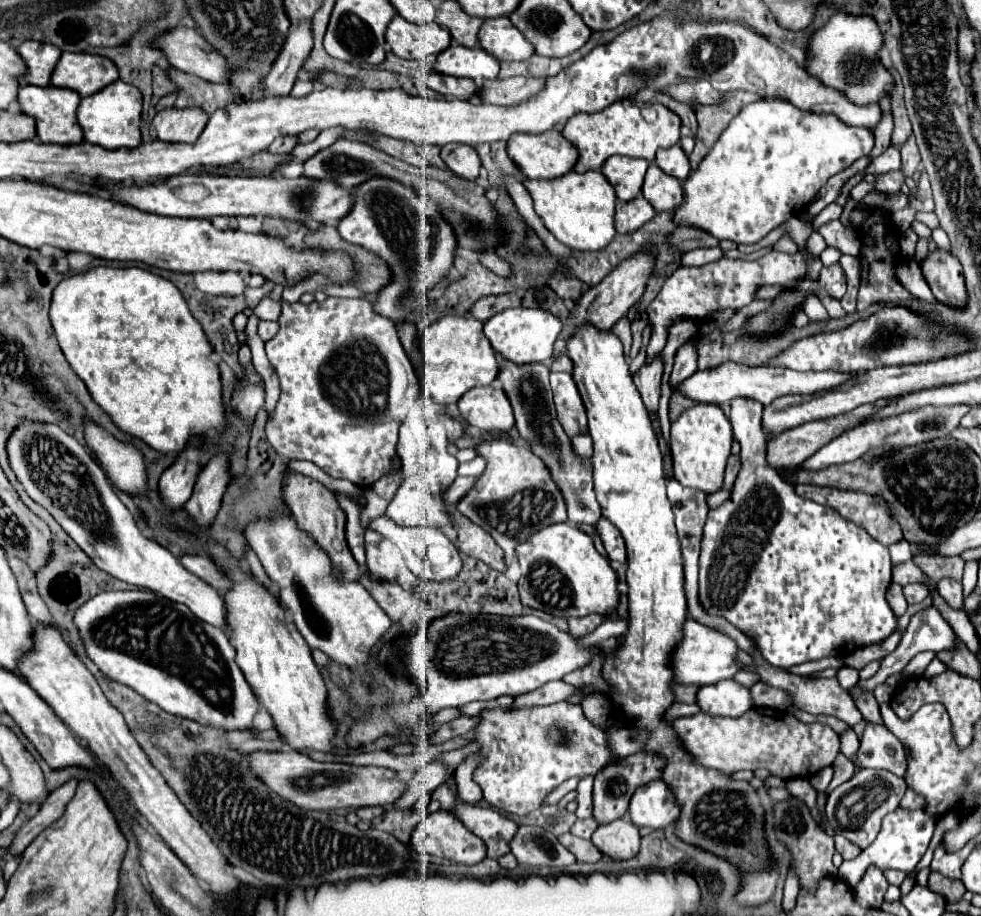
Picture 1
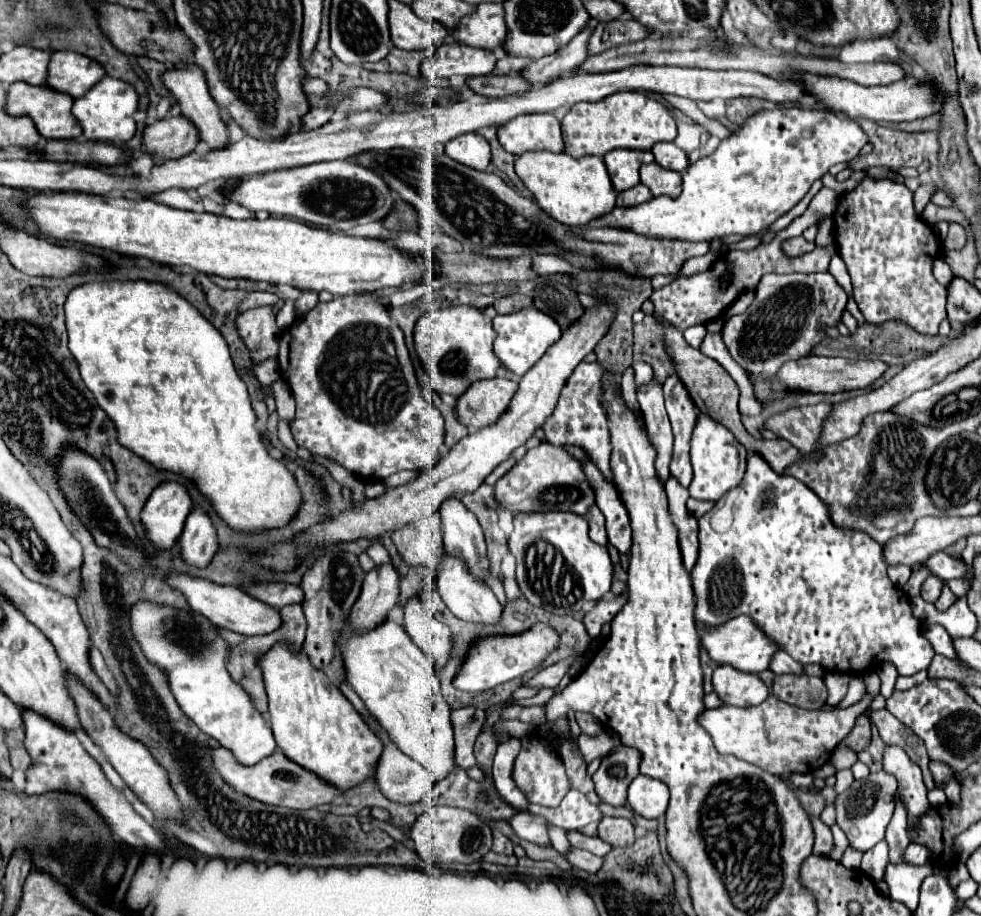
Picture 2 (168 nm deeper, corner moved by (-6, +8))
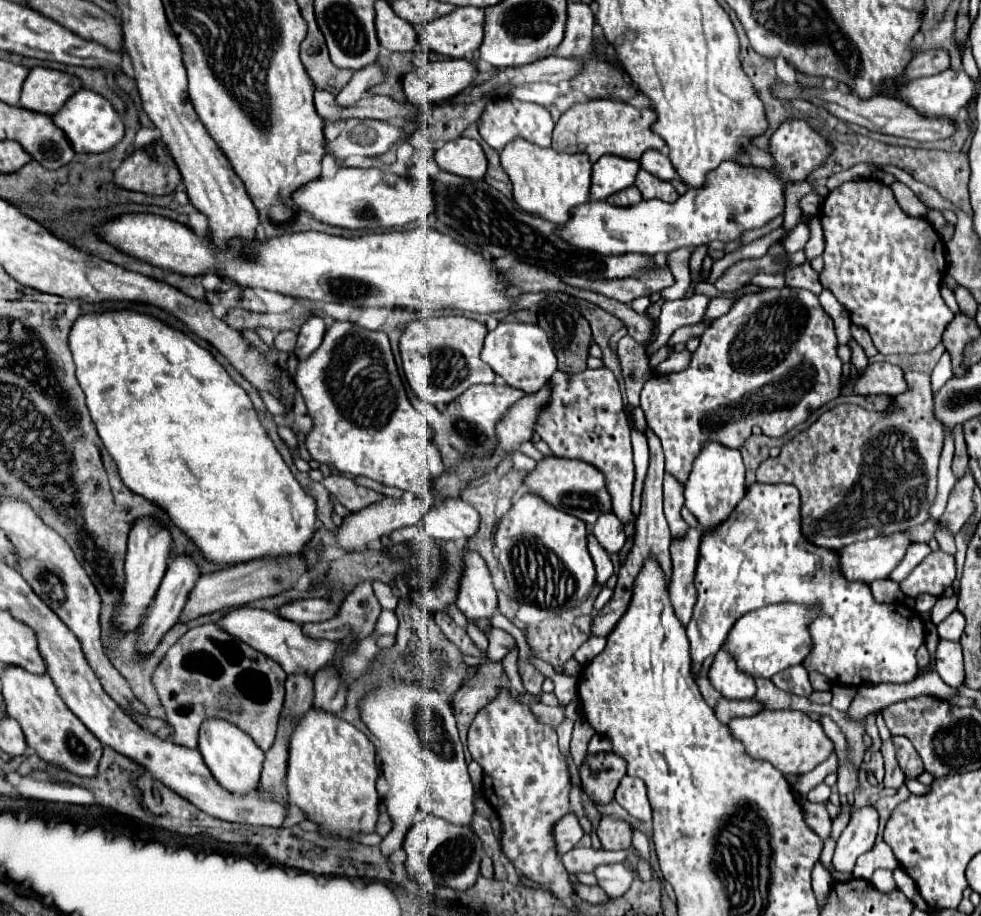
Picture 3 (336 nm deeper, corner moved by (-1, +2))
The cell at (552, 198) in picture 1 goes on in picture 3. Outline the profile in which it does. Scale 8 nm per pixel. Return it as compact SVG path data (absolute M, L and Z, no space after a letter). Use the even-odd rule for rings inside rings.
M516 139L500 151L500 163L512 181L514 201L528 213L540 215L552 223L566 223L570 219L570 209L586 203L590 197L590 177L592 165L586 153L556 153L554 149L538 147Z

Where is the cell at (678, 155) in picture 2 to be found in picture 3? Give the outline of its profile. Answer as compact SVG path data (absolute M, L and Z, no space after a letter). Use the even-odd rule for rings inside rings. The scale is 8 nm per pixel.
M656 149L644 151L640 157L640 167L662 181L672 181L676 177L676 169L672 167L666 151L656 151Z

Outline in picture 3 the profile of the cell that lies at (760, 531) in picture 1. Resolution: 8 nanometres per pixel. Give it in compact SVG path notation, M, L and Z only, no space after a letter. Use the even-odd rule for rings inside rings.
M762 483L748 487L746 497L734 509L734 515L718 529L702 535L698 573L694 581L698 589L698 601L692 621L686 627L690 641L692 675L698 677L704 659L720 651L730 627L738 621L738 617L772 603L792 601L822 607L822 615L810 625L814 647L804 661L806 671L818 671L838 685L852 687L870 683L910 683L918 671L916 649L924 643L924 625L920 617L918 623L910 623L914 617L914 611L910 607L904 609L900 605L876 603L866 583L848 583L836 567L838 555L834 551L814 547L804 539L800 531L800 495L796 487Z

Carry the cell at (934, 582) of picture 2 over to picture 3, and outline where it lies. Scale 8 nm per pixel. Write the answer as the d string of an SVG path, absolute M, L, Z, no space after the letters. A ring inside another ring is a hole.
M928 593L918 595L916 597L916 611L918 613L926 613L926 611L930 611L934 607L934 603L936 603L936 597L934 595L928 595Z

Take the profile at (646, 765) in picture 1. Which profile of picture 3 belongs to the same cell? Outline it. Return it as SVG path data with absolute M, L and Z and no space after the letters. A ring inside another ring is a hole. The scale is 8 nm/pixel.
M596 753L586 755L580 765L582 791L594 803L610 803L620 779L626 775L626 761L614 753Z

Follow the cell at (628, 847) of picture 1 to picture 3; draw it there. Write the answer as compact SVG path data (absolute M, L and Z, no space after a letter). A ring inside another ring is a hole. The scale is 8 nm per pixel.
M600 817L600 823L596 827L596 835L602 843L604 849L608 851L618 851L618 849L628 849L632 845L632 823L616 817Z

